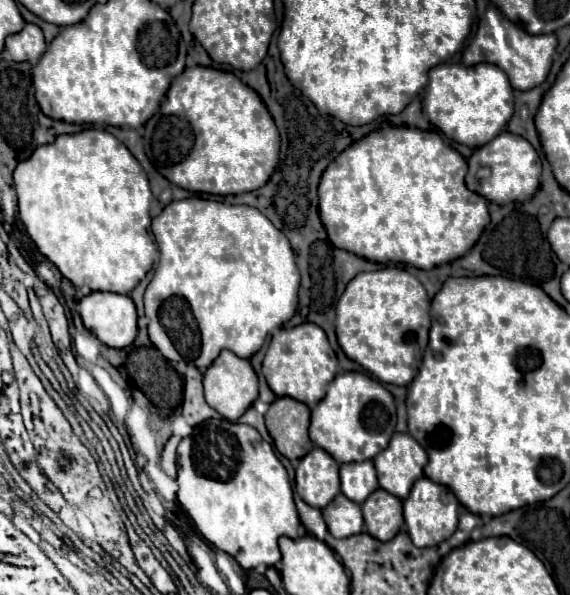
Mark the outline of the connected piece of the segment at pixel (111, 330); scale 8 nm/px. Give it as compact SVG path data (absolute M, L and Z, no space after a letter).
M90 293L78 303L78 313L86 329L108 347L124 349L138 333L136 305L130 295Z

